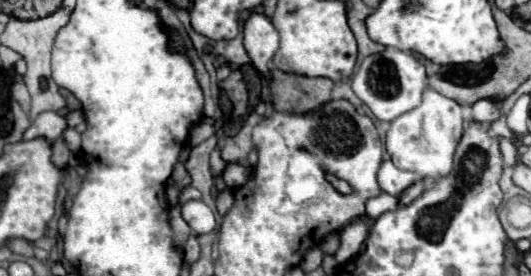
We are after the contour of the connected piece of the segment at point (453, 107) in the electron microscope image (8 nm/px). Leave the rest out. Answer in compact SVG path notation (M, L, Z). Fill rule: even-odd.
M427 88L423 92L423 102L417 108L391 122L385 138L387 152L399 170L415 172L421 178L443 178L453 170L453 154L461 140L463 128L465 122L461 106L455 100Z

